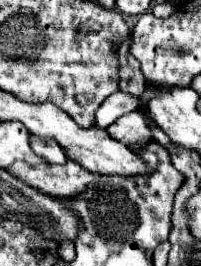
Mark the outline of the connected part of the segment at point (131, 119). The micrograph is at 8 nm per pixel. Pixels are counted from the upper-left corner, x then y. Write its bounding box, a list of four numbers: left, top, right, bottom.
[109,110,151,146]

